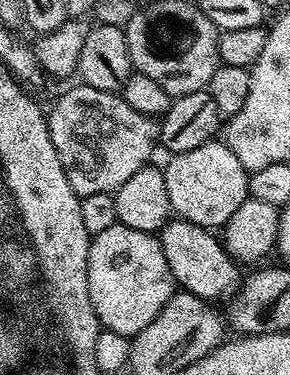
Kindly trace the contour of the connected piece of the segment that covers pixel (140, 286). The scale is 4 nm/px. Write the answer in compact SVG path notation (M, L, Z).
M121 223L91 236L88 245L88 284L90 301L105 331L137 335L170 301L174 284L170 265L162 257L162 245L155 234L130 229Z

